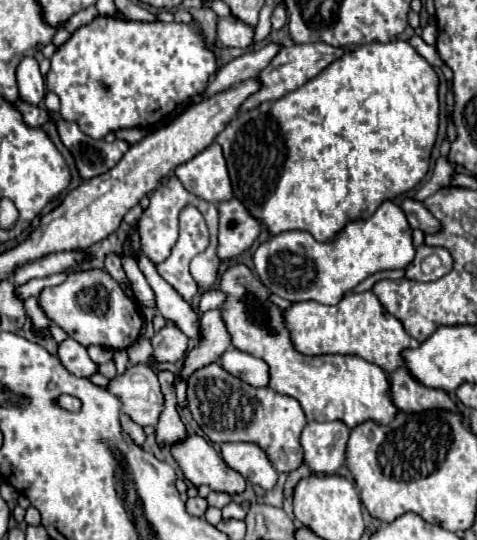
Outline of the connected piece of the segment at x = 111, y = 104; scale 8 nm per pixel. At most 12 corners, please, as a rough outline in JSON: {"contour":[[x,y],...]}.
{"contour":[[98,16],[52,56],[60,116],[102,140],[202,94],[190,24]]}

